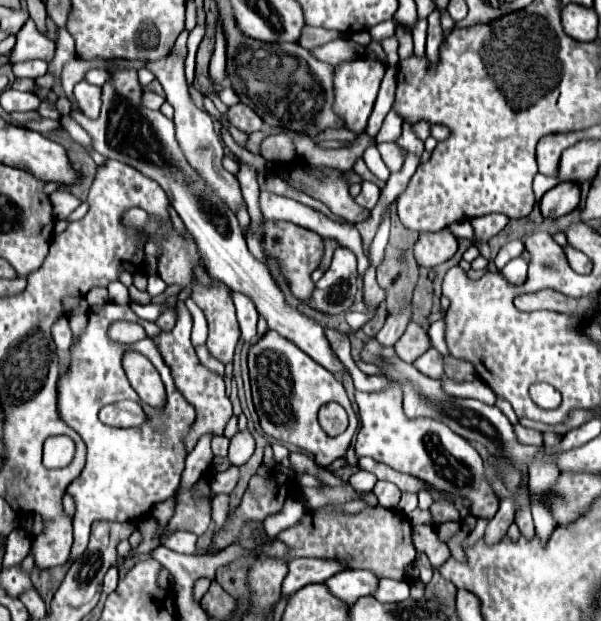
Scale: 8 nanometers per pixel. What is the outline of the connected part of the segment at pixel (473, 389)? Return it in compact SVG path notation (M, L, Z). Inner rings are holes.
M442 376L440 382L442 382L442 390L446 394L454 396L454 398L476 398L476 400L482 400L486 404L496 402L496 394L480 378L474 378L472 382L456 382L456 380L448 378L448 376Z

